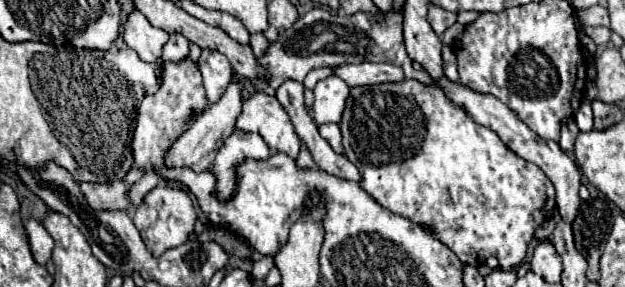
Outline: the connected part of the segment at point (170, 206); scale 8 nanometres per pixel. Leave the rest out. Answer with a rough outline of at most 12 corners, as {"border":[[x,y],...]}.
{"border":[[157,185],[133,213],[159,257],[183,245],[197,215],[183,189]]}

